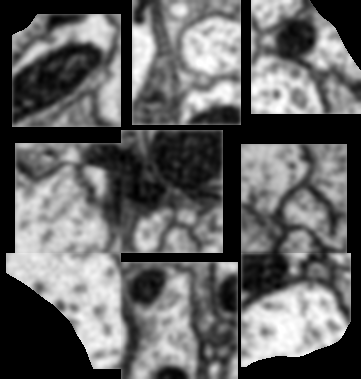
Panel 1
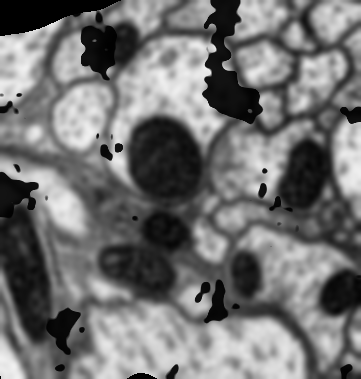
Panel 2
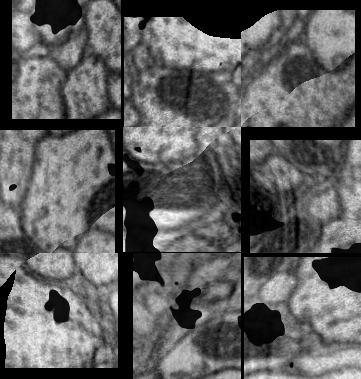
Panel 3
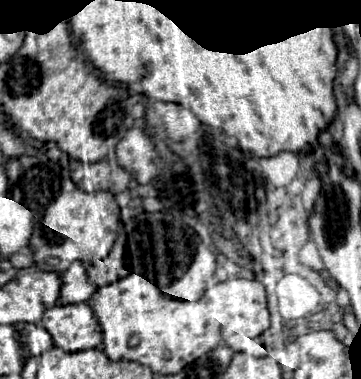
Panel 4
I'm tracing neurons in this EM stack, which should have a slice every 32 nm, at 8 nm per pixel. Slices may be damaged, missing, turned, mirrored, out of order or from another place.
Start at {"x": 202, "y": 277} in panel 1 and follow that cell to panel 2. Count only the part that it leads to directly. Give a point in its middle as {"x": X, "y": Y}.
{"x": 232, "y": 217}

